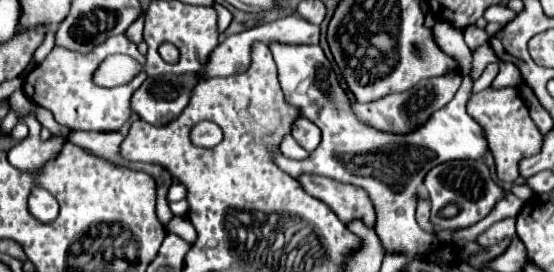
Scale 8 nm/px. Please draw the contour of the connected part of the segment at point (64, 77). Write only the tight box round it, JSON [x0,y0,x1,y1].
[23,34,147,132]

